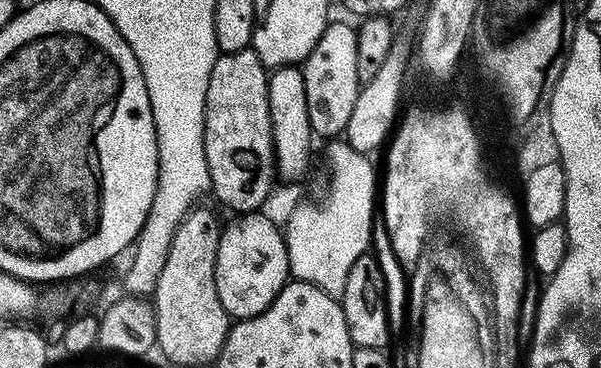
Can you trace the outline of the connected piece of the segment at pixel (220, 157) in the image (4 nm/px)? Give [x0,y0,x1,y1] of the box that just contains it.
[205,48,275,215]

